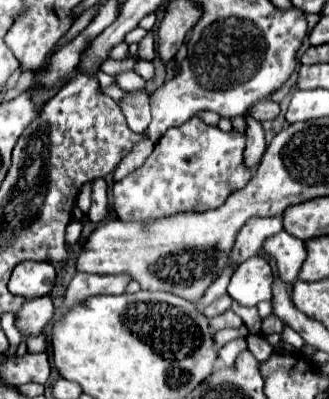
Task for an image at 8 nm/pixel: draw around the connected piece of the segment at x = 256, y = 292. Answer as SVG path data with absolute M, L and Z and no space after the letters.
M255 256L235 270L227 294L241 306L257 306L259 302L271 300L271 284L273 272L269 262Z

